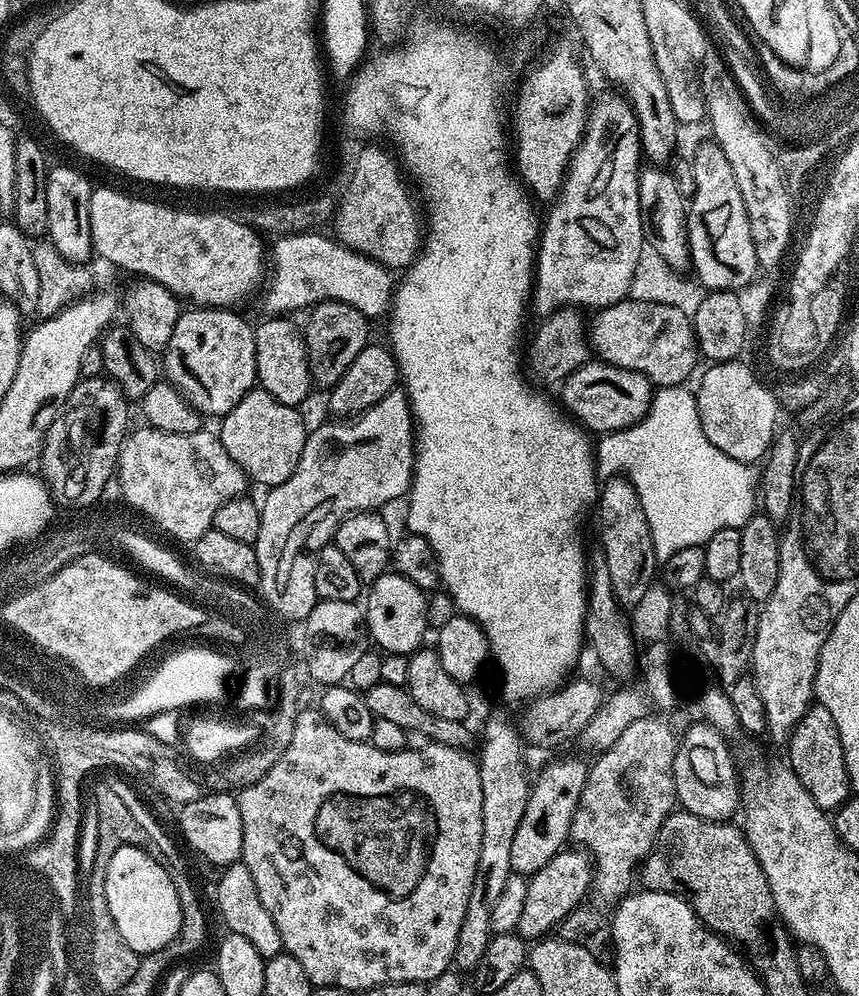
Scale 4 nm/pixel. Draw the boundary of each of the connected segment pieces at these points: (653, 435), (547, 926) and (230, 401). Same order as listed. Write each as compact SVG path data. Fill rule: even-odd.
M671 384L668 388L657 387L646 419L621 432L601 435L599 440L594 448L597 473L604 478L623 474L634 490L638 490L642 510L646 510L646 522L650 522L657 561L666 561L676 551L688 546L705 544L723 528L741 529L757 511L758 476L755 471L752 473L753 465L728 457L707 440L699 420L696 394L691 387L688 389L688 386L678 384Z
M562 850L542 870L527 877L526 903L522 906L522 914L516 923L516 932L523 936L525 941L535 942L547 937L557 924L566 918L576 908L585 903L584 895L589 895L592 884L592 861L587 852Z
M196 306L191 310L193 312L184 310L180 313L178 326L174 326L174 335L170 337L170 342L162 353L162 372L166 377L167 383L175 386L175 388L177 388L177 390L179 390L179 392L183 394L183 396L185 396L185 398L187 398L201 414L208 418L211 418L211 416L216 416L215 418L222 418L230 410L234 410L234 406L238 406L238 402L242 402L242 398L246 395L246 393L257 387L256 355L254 354L254 338L256 337L256 334L253 325L251 323L248 325L247 322L239 316L239 311L229 310L227 308L205 308L203 306Z

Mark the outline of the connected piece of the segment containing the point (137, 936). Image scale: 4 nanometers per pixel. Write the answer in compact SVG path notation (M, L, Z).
M134 845L122 846L114 850L110 862L104 865L105 898L110 915L117 926L118 934L126 946L137 954L157 952L167 947L179 934L182 926L182 910L179 909L178 893L171 876L146 851Z

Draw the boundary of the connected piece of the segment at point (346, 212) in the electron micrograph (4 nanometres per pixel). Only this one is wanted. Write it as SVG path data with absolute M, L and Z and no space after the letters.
M364 146L358 157L358 162L353 168L353 176L350 178L347 188L343 189L341 196L344 197L340 196L336 205L335 239L345 244L350 250L378 262L383 268L389 270L411 268L422 247L422 212L416 209L416 200L412 197L407 183L409 184L409 181L393 153L391 156L384 148Z

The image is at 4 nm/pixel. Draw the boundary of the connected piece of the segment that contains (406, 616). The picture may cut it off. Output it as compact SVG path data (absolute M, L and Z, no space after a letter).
M395 570L382 573L377 580L371 581L369 588L372 589L366 592L366 619L371 643L393 656L408 656L415 652L425 643L424 635L428 632L429 597L421 588L414 586L410 578Z

